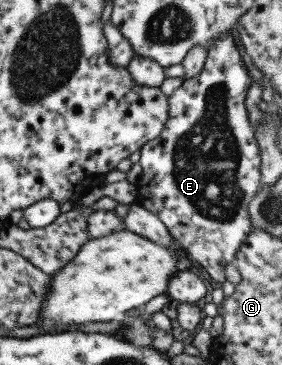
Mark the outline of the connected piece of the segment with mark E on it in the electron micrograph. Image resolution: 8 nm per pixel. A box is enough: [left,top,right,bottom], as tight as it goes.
[134,31,261,285]

